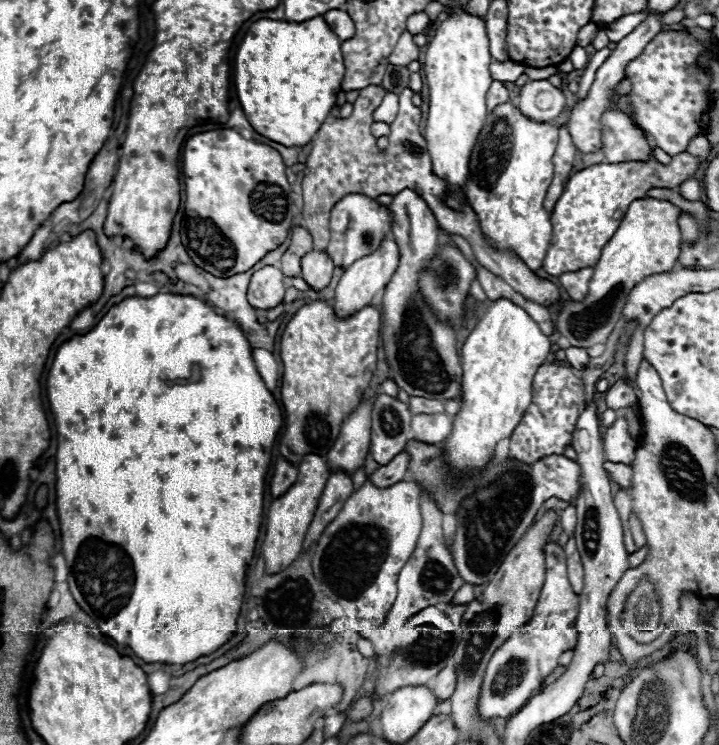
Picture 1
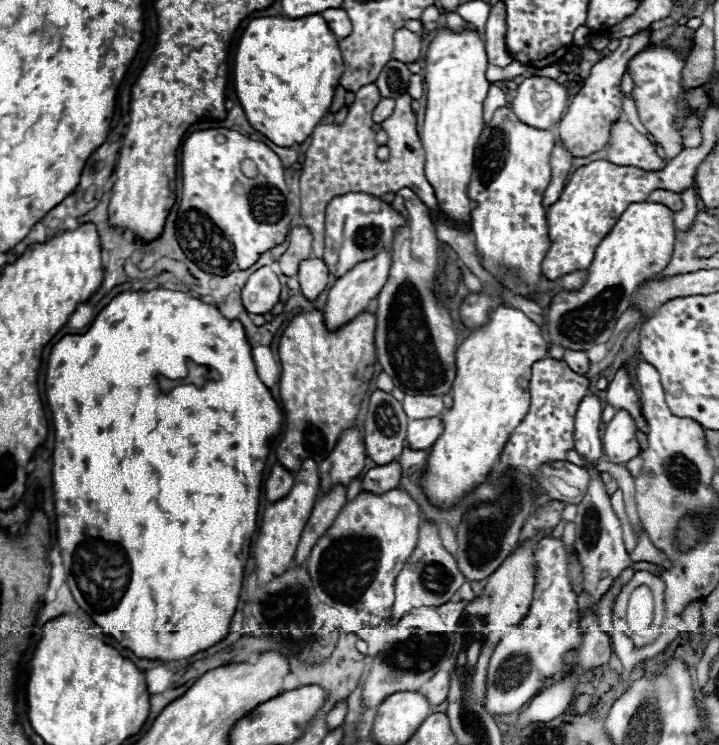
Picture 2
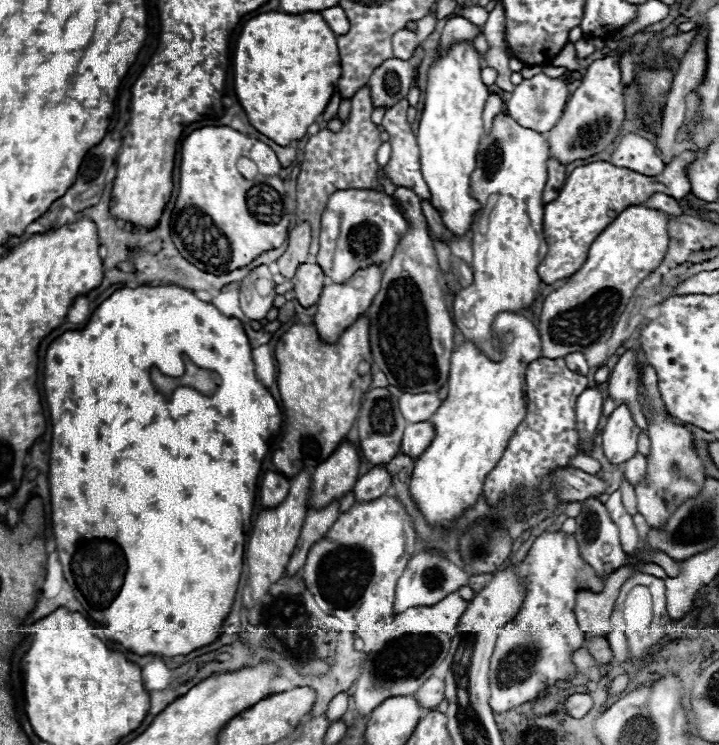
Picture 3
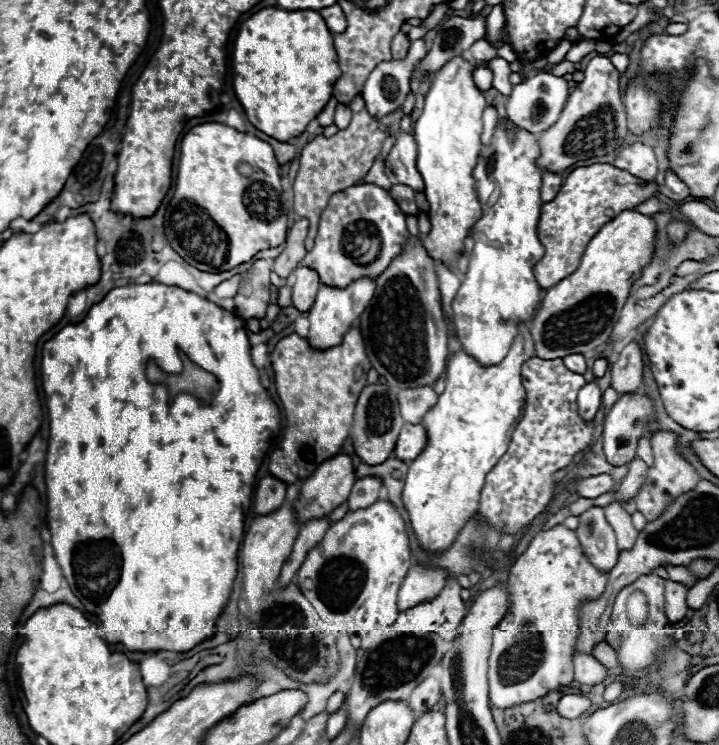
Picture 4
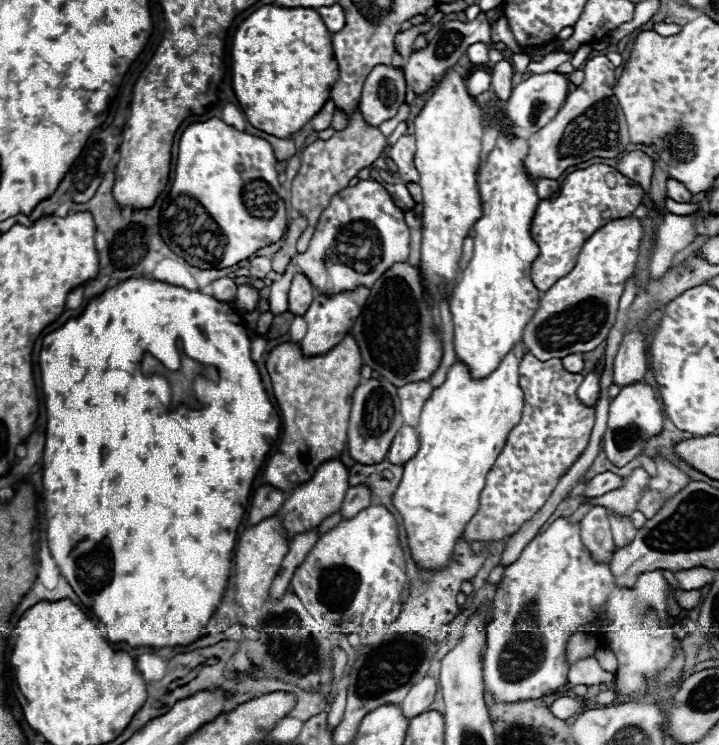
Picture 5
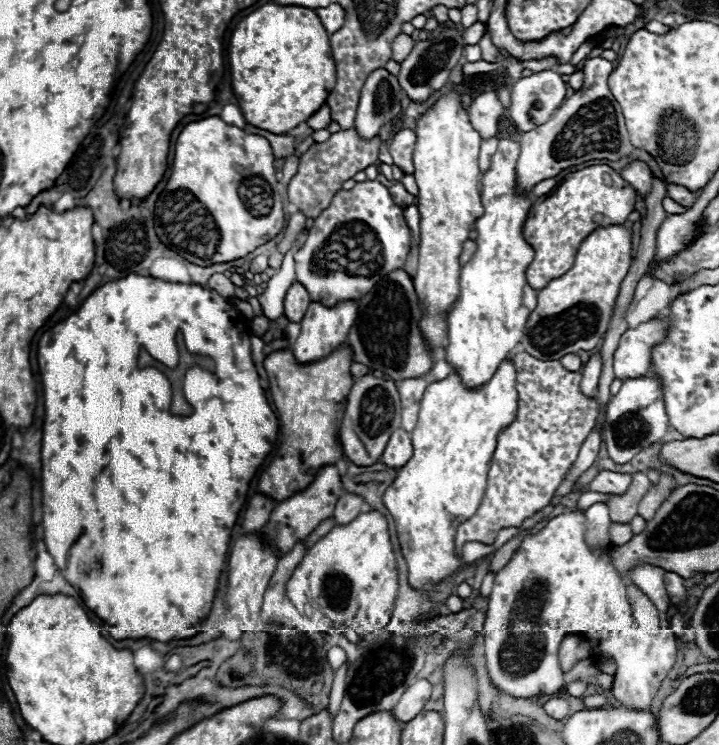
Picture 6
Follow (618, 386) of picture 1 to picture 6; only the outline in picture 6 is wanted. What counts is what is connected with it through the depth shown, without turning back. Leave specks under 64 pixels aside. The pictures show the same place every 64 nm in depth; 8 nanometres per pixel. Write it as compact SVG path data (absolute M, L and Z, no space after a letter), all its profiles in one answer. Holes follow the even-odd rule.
M652 318L648 322L638 324L636 328L628 328L614 352L614 374L620 380L646 376L652 358L650 352L656 344L662 344L668 336L670 320L668 318Z

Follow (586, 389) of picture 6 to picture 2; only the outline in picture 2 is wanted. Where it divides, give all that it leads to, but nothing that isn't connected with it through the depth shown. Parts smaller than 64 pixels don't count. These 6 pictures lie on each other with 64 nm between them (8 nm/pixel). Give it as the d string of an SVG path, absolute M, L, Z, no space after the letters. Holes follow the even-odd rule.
M586 394L576 412L576 452L586 460L600 460L602 458L602 444L600 444L600 424L602 424L602 404L600 398L594 394Z

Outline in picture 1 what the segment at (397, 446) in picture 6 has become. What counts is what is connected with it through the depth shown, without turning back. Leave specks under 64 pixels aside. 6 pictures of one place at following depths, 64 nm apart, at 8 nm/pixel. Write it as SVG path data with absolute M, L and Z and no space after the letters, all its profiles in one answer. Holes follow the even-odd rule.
M418 414L412 418L412 438L424 444L440 444L452 430L452 416L448 414Z

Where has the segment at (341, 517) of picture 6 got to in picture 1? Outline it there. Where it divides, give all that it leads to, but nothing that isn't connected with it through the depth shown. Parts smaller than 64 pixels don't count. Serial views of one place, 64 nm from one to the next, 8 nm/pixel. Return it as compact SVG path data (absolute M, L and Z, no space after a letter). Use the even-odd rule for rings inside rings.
M400 452L390 464L380 466L378 470L374 470L374 472L368 476L368 480L370 480L376 488L388 488L388 486L394 486L396 482L402 482L402 480L404 480L406 468L408 468L408 454L406 454L406 452Z

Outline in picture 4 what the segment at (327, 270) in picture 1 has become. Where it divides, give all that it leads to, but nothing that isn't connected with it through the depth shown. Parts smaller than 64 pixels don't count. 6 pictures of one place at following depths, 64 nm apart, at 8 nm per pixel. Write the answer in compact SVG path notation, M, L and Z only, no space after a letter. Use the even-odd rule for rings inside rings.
M306 266L292 272L292 306L300 312L308 312L314 304L320 280L318 274Z

